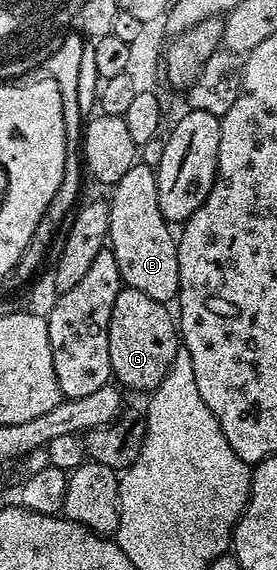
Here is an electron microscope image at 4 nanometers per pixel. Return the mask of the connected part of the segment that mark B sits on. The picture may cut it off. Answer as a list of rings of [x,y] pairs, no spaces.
[[[137,164],[130,168],[130,172],[126,172],[126,176],[122,176],[122,180],[118,180],[115,186],[111,187],[110,201],[108,202],[108,241],[114,260],[118,260],[118,272],[120,273],[120,281],[129,290],[137,290],[138,292],[146,292],[146,296],[150,296],[150,300],[158,300],[165,304],[171,303],[179,295],[180,292],[180,277],[178,276],[178,245],[177,235],[174,233],[173,227],[162,216],[162,208],[158,208],[158,184],[156,183],[156,171],[153,167]]]

